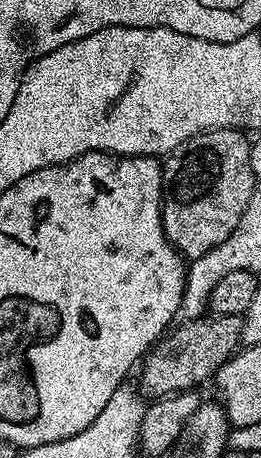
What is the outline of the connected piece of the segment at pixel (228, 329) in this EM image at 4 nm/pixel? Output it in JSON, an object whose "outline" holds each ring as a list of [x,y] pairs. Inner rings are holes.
{"outline":[[[205,315],[197,317],[195,321],[177,324],[171,332],[161,337],[143,358],[138,369],[138,388],[141,394],[148,399],[168,397],[172,393],[196,389],[203,381],[211,382],[229,357],[241,348],[243,322],[241,315]]]}

